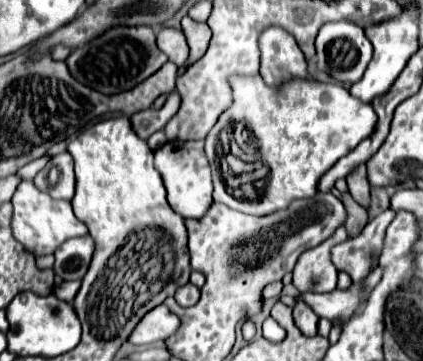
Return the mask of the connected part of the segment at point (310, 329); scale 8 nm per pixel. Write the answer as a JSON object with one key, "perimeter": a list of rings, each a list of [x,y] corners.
{"perimeter":[[[297,299],[295,307],[293,307],[293,319],[295,319],[297,327],[305,335],[315,335],[317,333],[317,321],[319,321],[319,317],[315,315],[315,311],[303,299]]]}

